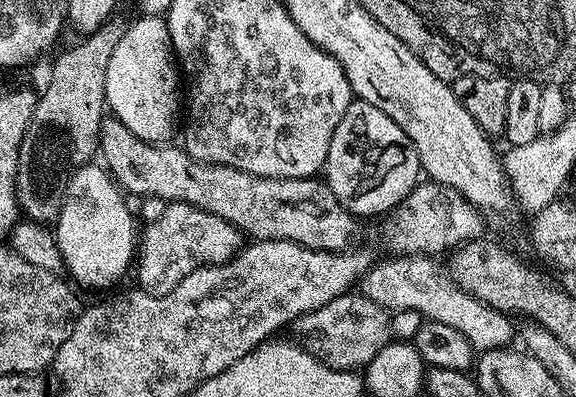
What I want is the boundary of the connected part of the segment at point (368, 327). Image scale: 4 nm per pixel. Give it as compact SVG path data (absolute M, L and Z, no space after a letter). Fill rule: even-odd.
M351 290L342 296L332 298L332 302L320 306L314 312L299 316L292 325L292 331L293 339L307 352L311 352L317 360L341 372L353 372L365 369L366 365L372 362L372 358L376 358L376 354L380 354L380 350L384 350L384 346L391 343L391 313L376 302L370 301L361 291Z

